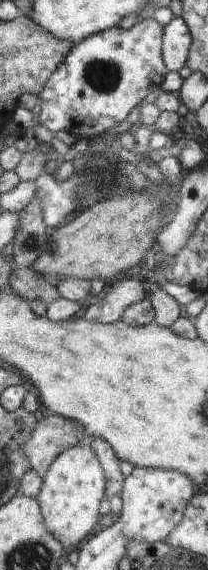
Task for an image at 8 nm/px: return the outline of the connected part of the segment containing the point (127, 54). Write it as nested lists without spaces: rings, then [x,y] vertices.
[[[143,18],[129,30],[114,26],[73,45],[71,52],[62,63],[59,63],[59,67],[38,96],[38,99],[41,99],[38,123],[53,133],[59,131],[70,133],[76,141],[79,139],[89,141],[96,137],[107,138],[115,126],[126,121],[131,109],[145,96],[150,92],[161,90],[161,86],[155,83],[161,83],[161,79],[165,78],[167,73],[162,57],[162,34],[163,27],[159,23],[153,19]]]

